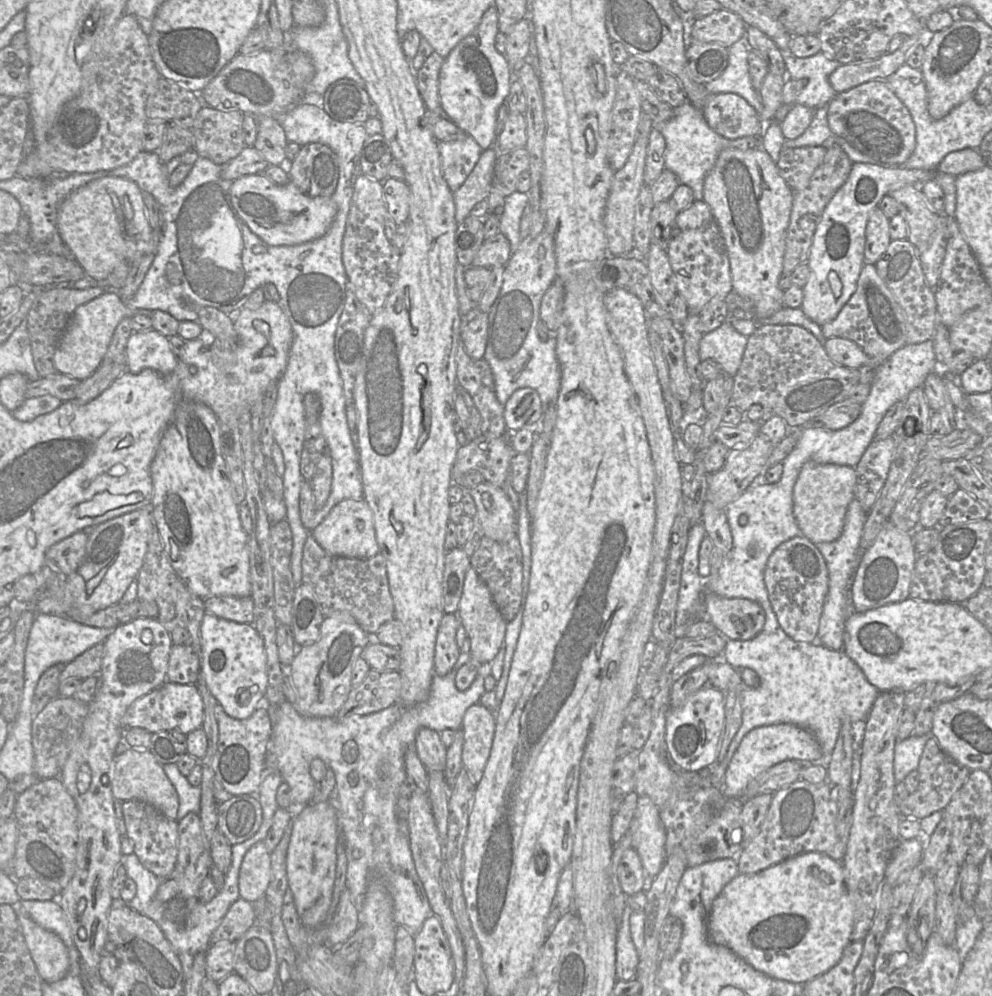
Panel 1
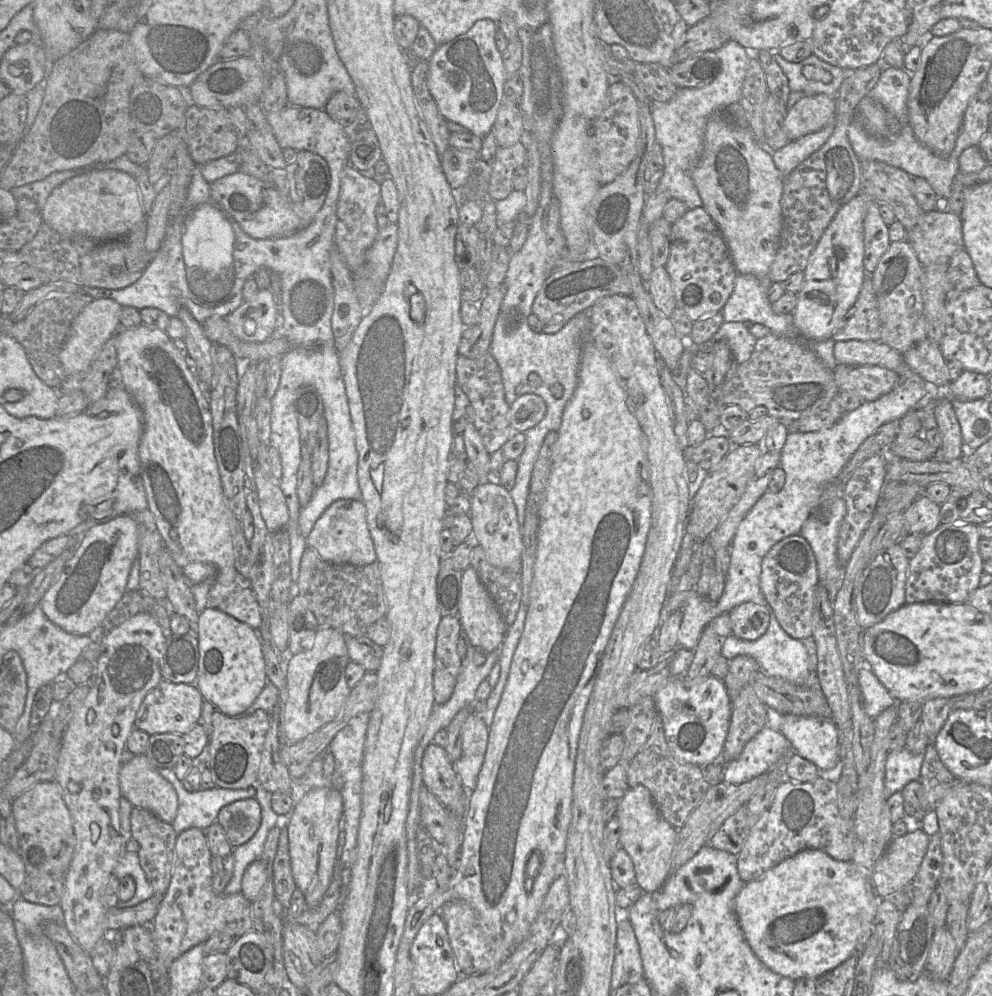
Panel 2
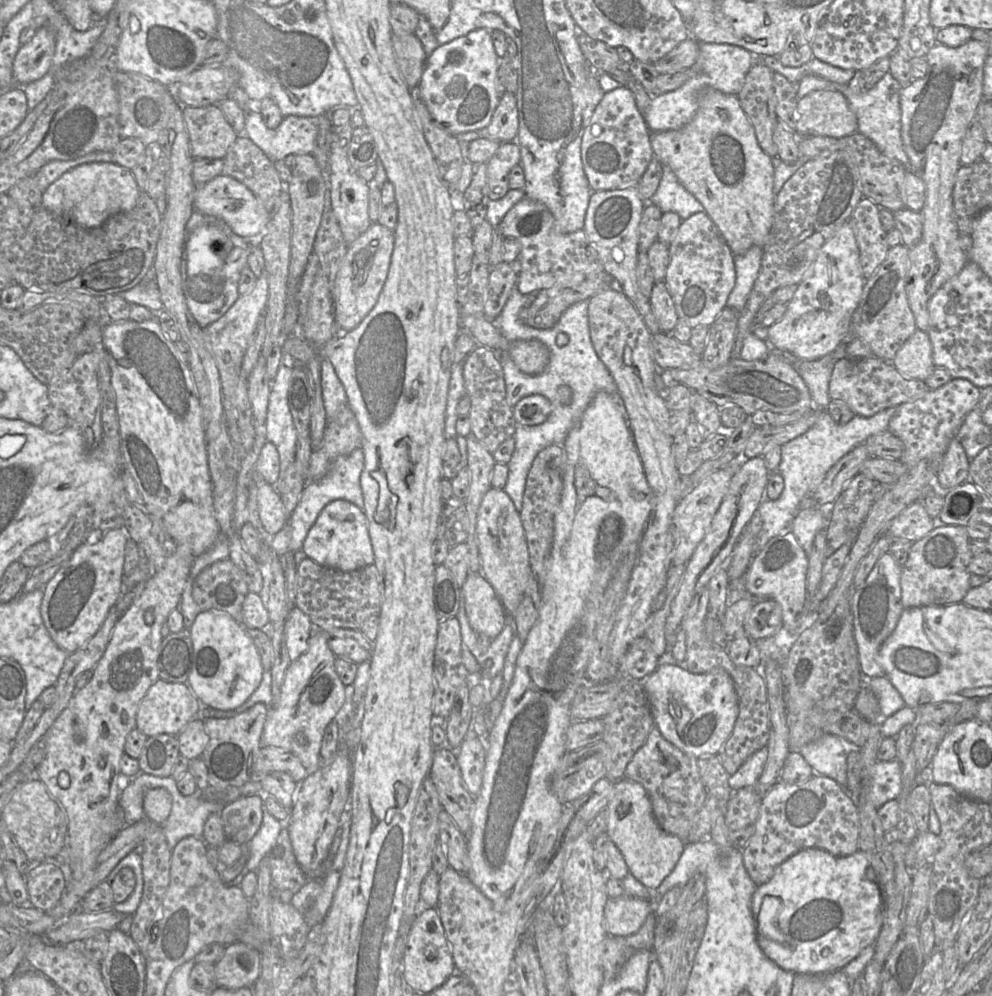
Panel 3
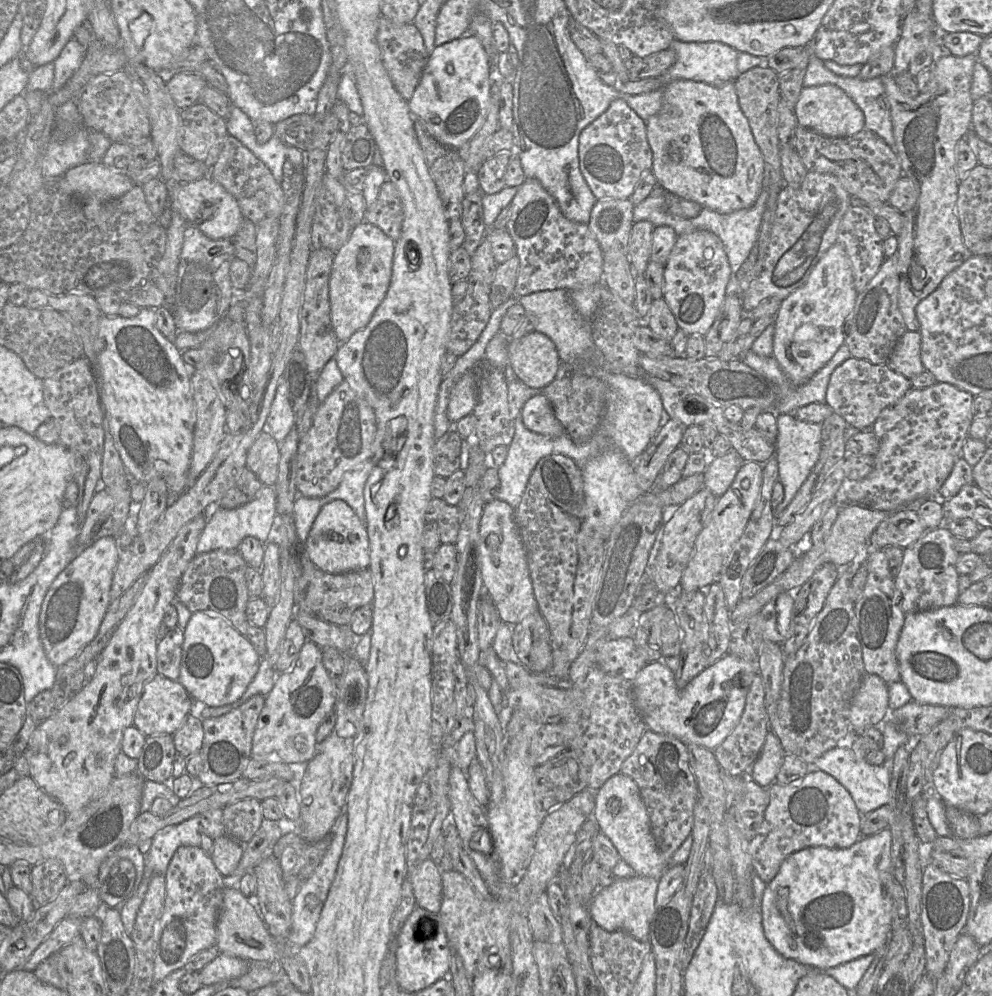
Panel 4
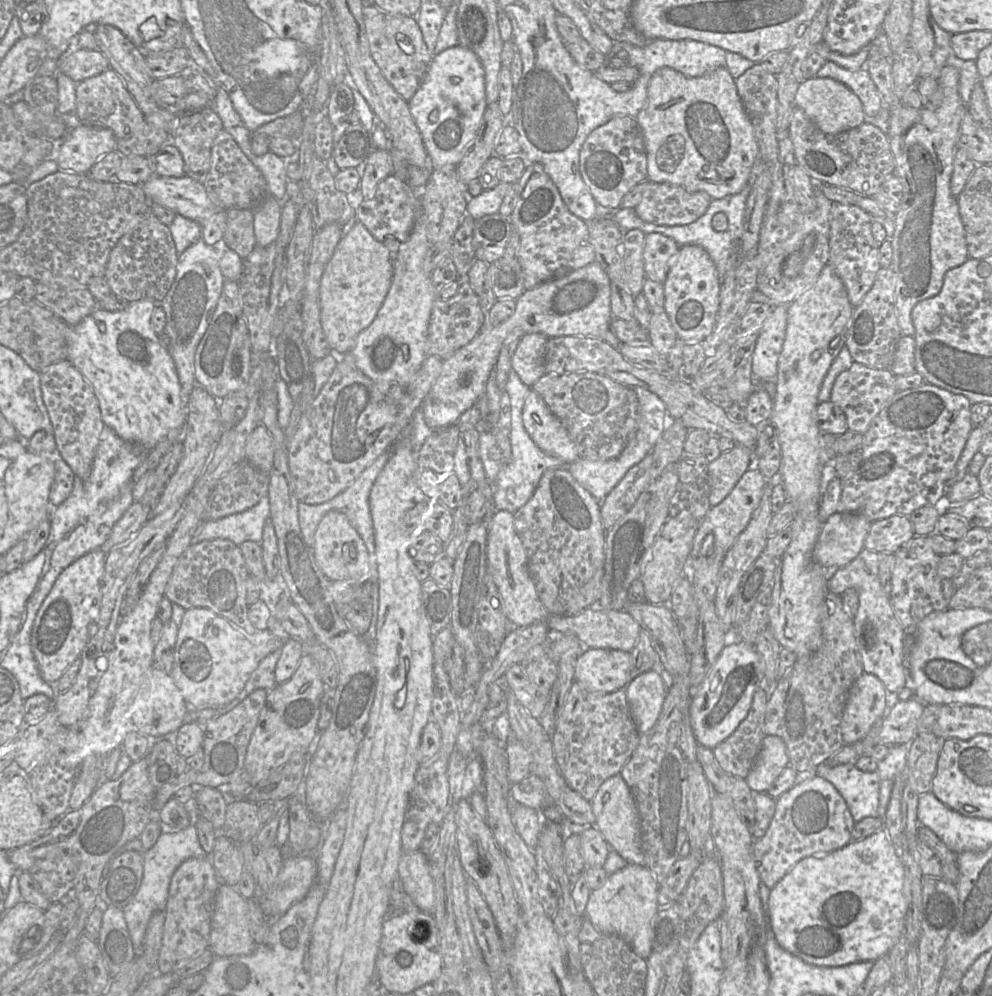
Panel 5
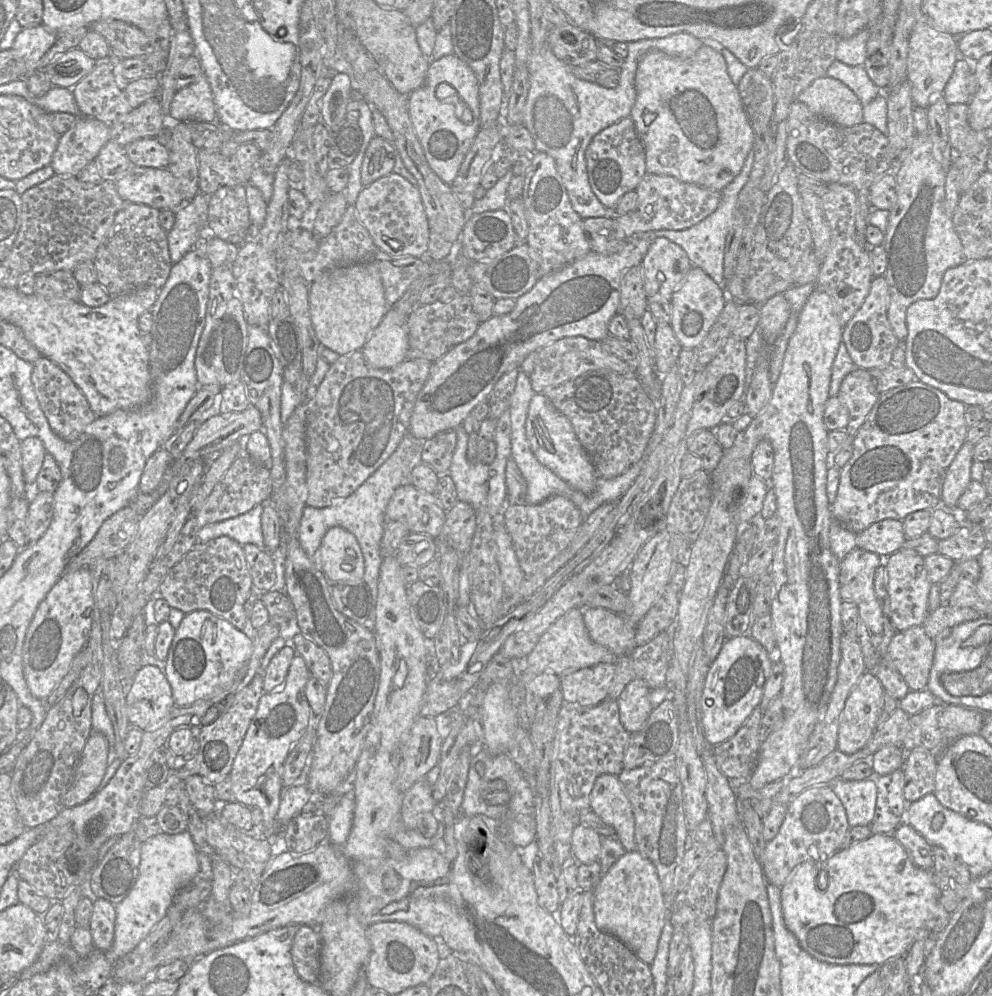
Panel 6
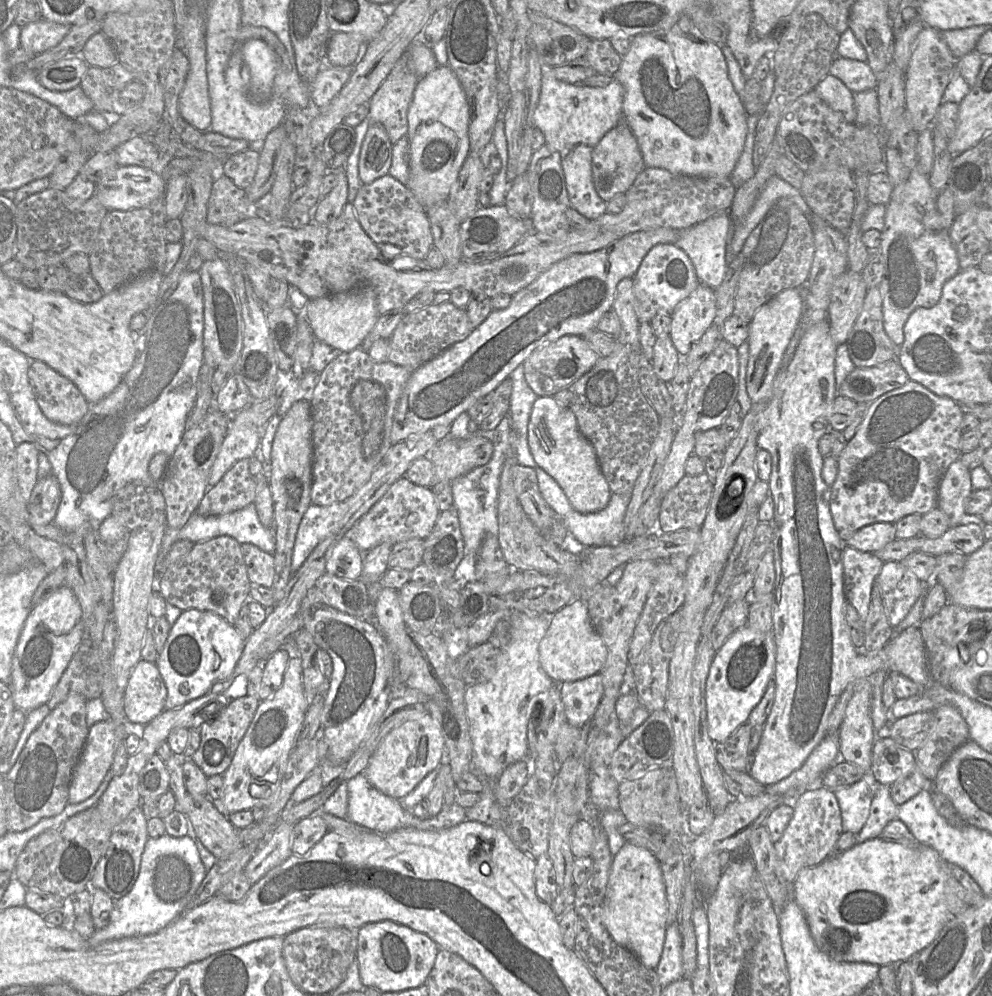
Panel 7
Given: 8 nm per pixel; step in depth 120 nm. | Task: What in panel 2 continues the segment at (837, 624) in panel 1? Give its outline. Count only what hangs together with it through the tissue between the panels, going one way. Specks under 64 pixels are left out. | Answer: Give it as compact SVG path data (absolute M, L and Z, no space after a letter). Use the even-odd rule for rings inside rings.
M838 497L832 502L829 502L828 508L830 510L830 516L827 521L820 521L812 512L803 524L800 534L808 541L812 548L816 559L819 582L827 590L833 604L833 601L842 586L846 565L839 560L837 555L838 530L846 514L846 504L843 497Z

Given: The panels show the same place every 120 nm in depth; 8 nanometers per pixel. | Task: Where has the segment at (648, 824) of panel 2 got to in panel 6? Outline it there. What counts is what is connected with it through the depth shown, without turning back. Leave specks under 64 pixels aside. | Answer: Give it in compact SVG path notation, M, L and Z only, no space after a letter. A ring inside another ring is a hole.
M602 774L596 778L590 794L590 809L615 829L616 838L626 851L637 849L632 807L618 776Z

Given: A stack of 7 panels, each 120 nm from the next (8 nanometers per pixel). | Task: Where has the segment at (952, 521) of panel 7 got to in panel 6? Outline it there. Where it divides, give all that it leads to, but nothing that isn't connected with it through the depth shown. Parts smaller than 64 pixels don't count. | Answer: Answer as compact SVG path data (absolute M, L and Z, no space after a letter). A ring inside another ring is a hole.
M965 441L946 472L941 492L941 503L945 508L957 506L960 496L972 481L974 446Z

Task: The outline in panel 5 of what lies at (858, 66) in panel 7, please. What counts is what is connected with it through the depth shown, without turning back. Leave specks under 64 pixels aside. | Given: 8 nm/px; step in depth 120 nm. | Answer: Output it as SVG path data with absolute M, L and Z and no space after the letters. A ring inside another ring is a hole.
M828 61L816 77L831 78L846 85L860 99L867 118L876 116L884 105L880 91L865 68L853 71Z

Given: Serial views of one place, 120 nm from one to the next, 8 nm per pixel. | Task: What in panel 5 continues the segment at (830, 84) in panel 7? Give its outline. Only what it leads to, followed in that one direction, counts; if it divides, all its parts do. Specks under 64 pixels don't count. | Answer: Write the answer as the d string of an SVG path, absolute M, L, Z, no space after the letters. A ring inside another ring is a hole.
M813 77L804 80L796 93L796 107L802 109L808 118L824 133L838 134L862 125L866 115L860 99L844 84L831 78Z

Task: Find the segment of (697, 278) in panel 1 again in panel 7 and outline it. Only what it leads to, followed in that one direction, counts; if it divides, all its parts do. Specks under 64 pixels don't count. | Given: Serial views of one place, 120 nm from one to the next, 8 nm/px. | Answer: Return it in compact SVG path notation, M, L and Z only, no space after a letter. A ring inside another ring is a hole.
M699 283L696 289L680 301L671 313L670 338L681 357L715 322L715 289Z

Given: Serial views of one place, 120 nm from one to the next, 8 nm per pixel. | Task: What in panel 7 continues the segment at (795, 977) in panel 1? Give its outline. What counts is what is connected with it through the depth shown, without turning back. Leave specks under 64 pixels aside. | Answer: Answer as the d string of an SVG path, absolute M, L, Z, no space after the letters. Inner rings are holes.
M877 837L855 844L841 855L827 858L814 867L802 868L793 882L795 900L804 913L817 948L831 959L838 962L865 962L880 967L887 964L900 964L902 961L910 960L929 946L950 920L945 896L946 863L948 862L945 862L940 854L930 846L911 843L905 838L885 839Z

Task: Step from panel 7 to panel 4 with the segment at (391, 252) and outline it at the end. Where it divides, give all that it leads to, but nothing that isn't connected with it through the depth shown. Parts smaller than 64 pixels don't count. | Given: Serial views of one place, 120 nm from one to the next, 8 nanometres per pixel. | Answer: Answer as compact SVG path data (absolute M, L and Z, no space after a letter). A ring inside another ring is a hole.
M386 180L375 203L365 211L364 221L379 227L396 241L401 234L404 208L394 184Z

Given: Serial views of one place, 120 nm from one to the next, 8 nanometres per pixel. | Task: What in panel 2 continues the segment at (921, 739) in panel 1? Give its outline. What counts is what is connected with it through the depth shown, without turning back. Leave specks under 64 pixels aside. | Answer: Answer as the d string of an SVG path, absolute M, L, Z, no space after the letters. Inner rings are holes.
M906 747L889 752L886 759L884 793L886 798L902 791L913 780L919 780L924 753L914 754Z

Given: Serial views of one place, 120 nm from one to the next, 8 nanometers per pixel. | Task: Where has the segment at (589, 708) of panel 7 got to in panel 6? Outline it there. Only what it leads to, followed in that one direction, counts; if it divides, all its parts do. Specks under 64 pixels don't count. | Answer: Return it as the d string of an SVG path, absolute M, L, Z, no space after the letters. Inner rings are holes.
M598 663L560 677L563 699L582 707L593 707L608 698L615 664Z

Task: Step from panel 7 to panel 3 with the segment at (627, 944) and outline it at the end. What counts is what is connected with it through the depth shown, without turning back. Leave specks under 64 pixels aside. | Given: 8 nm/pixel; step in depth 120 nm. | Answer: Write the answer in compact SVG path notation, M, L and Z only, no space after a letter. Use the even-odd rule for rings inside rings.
M622 895L610 898L604 908L604 926L610 936L630 936L637 933L647 917L654 912L653 902Z

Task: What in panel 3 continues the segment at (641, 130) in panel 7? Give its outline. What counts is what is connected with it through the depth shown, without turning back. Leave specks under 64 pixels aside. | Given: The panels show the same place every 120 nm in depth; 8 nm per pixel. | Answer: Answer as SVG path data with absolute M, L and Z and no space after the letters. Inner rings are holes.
M704 87L698 94L698 108L691 121L677 130L651 133L650 142L654 157L662 166L668 166L681 185L702 204L734 256L745 254L752 246L765 246L774 215L774 167L772 158L759 146L737 95Z

